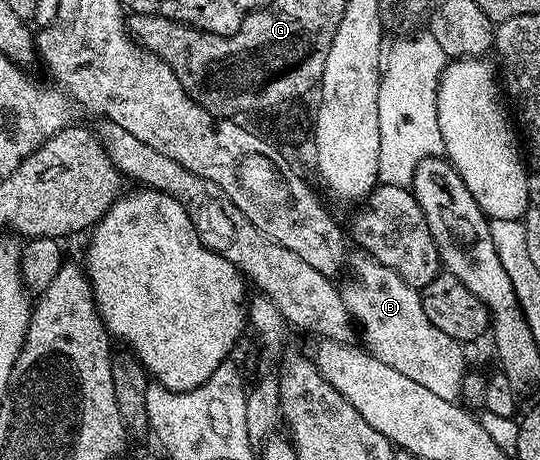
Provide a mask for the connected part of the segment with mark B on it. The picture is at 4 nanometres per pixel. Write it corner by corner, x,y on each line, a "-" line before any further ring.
358,251
355,254
355,257
353,254
348,261
350,278
347,279
346,286
342,285
340,290
343,303
360,330
360,337
362,333
363,339
366,340
364,345
370,356
380,359
380,363
388,363
388,367
400,371
400,375
408,375
408,379
428,387
432,395
440,395
440,399
458,401
462,395
462,381
468,370
466,357
462,354
463,346
440,331
428,319
424,307
421,306
422,295
419,290
404,283
404,279
400,279
400,275
392,271
392,267
384,267
384,263
377,261
370,253

